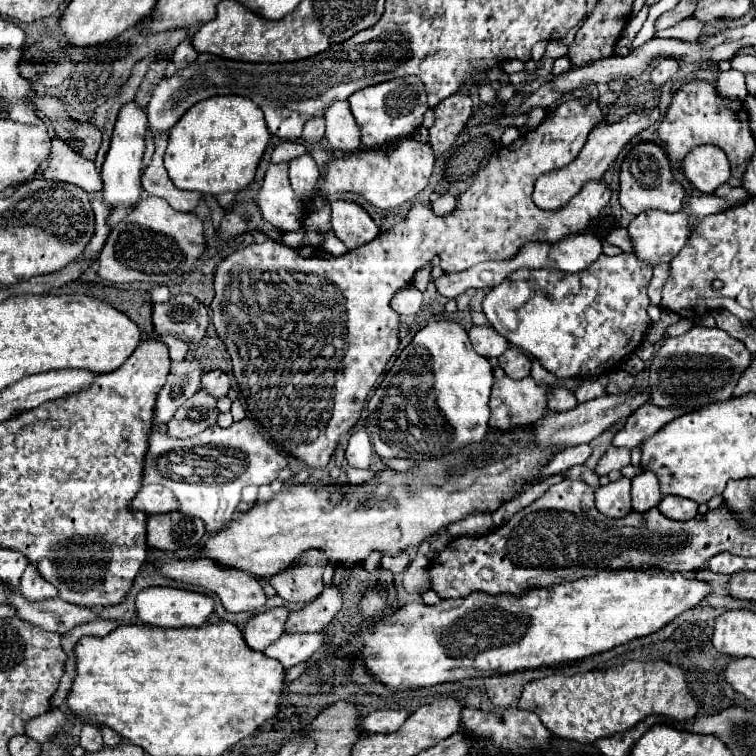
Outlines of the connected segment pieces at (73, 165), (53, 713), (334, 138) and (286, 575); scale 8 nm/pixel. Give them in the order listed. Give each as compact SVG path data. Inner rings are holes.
M58 136L52 139L51 163L45 169L45 179L73 183L77 187L83 187L87 193L101 191L103 187L95 163L81 157Z
M49 709L47 713L43 715L37 715L33 717L31 721L27 721L27 727L25 727L25 735L37 739L39 743L47 743L57 731L65 729L67 727L67 719L65 715L59 711L59 709Z
M337 101L329 111L325 113L327 121L327 141L333 149L339 149L343 153L353 153L359 149L361 143L361 131L355 123L355 117L349 109L347 101Z
M307 551L305 559L297 561L289 571L275 575L269 583L275 587L277 595L291 603L311 603L323 591L323 569L325 555L321 551Z

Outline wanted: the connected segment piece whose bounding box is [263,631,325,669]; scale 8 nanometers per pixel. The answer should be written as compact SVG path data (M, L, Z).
M325 631L321 633L289 633L289 635L281 635L281 639L277 639L275 643L271 643L269 647L265 647L265 655L277 659L283 669L289 669L297 663L307 661L313 651L317 651L323 643Z

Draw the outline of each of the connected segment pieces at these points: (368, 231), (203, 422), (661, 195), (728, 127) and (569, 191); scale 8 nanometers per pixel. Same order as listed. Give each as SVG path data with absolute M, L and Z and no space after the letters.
M349 201L331 203L331 231L347 249L355 249L377 237L379 229L363 207Z
M199 389L189 397L167 423L167 431L173 437L189 437L205 431L217 423L217 397L209 395L205 389Z
M639 143L629 151L621 167L621 191L619 191L619 201L629 213L639 215L649 209L675 213L681 209L683 197L685 197L685 187L675 179L671 163L659 145Z
M707 81L685 83L679 91L672 94L672 102L664 118L666 119L659 125L658 135L675 167L681 165L685 153L699 145L715 145L723 149L733 167L747 163L755 151L755 139L749 129L749 117L743 109L743 101L717 95L715 87Z
M637 109L633 113L629 113L625 119L621 119L619 123L603 123L597 129L593 129L589 133L589 139L585 143L585 147L581 149L579 157L569 163L563 169L557 171L549 171L545 175L541 175L535 183L535 193L533 193L533 201L537 207L541 209L561 209L561 205L565 205L589 179L601 179L603 173L607 171L607 167L619 157L621 149L641 131L645 131L649 125L653 125L659 119L659 109Z

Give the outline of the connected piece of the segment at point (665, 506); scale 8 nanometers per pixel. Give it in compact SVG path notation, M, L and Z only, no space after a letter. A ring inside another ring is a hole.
M667 495L663 497L663 501L657 505L657 509L675 521L689 521L697 515L697 503L693 503L691 499L685 497L675 497L675 495Z

